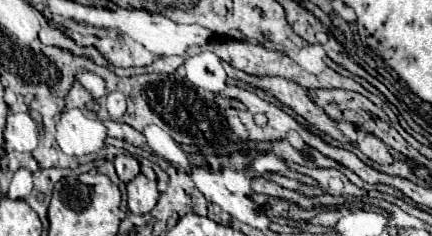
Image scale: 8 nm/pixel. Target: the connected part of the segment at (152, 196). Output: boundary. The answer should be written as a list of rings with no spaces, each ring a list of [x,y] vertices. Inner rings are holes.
[[[139,174],[137,178],[133,178],[127,184],[127,196],[129,196],[129,210],[135,214],[147,214],[149,210],[153,210],[153,206],[159,200],[159,190],[157,190],[157,182],[145,178],[143,174]]]

